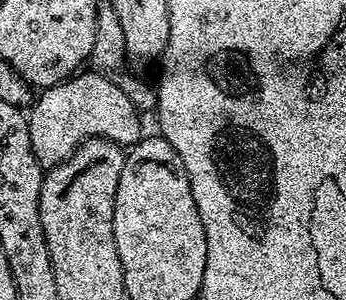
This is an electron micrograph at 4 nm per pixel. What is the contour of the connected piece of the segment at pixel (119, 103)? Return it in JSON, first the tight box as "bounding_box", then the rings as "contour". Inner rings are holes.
{"bounding_box":[27,68,143,168],"contour":[[[92,68],[78,72],[72,78],[64,78],[54,86],[44,87],[36,95],[27,117],[31,152],[35,152],[35,160],[39,160],[42,168],[52,168],[66,162],[89,138],[106,138],[122,148],[129,148],[143,137],[142,115],[137,106],[131,104],[127,94],[107,80],[107,76]]]}

